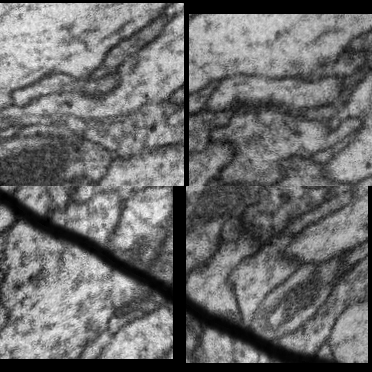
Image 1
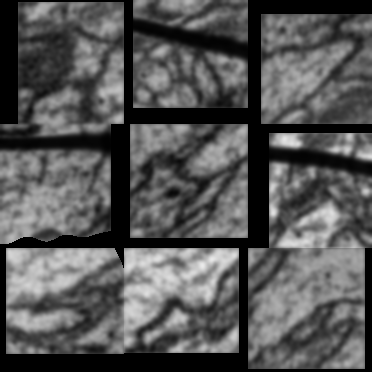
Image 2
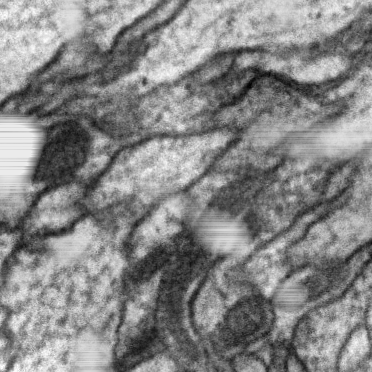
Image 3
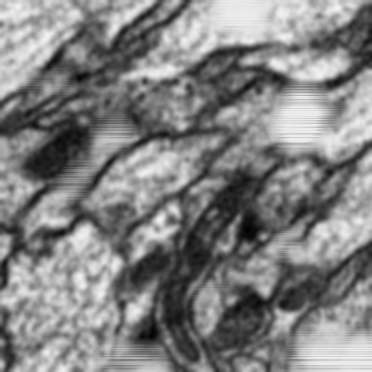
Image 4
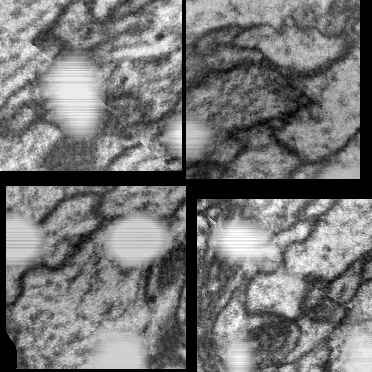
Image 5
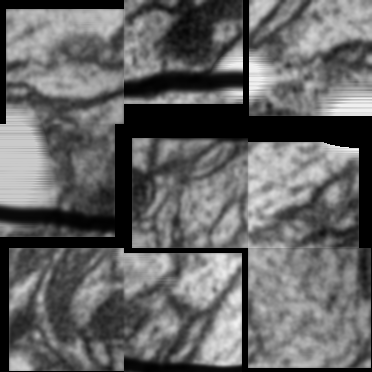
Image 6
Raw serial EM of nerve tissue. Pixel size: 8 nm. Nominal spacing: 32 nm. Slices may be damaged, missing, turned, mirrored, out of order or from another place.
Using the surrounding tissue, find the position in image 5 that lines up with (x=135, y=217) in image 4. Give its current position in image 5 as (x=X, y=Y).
(x=160, y=210)

